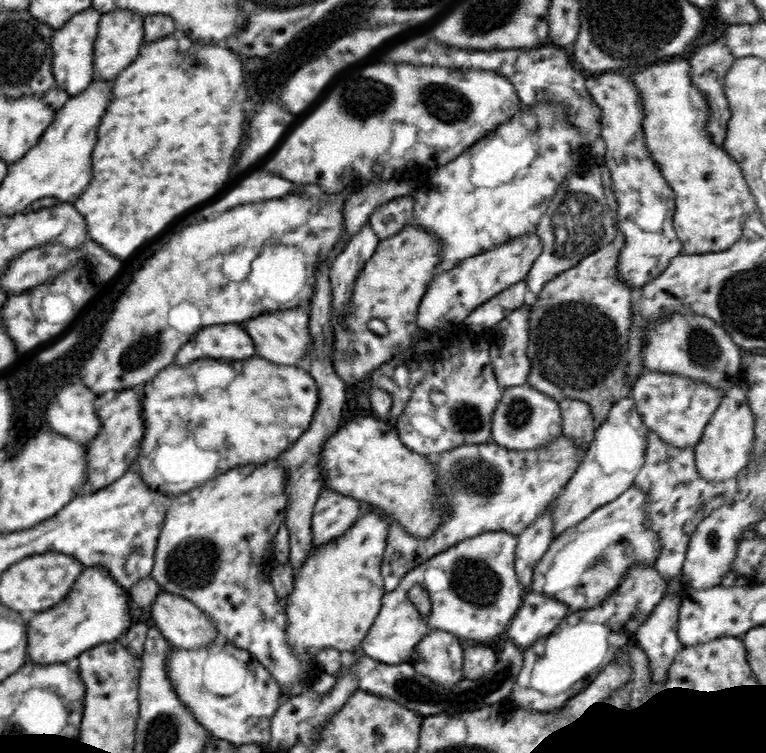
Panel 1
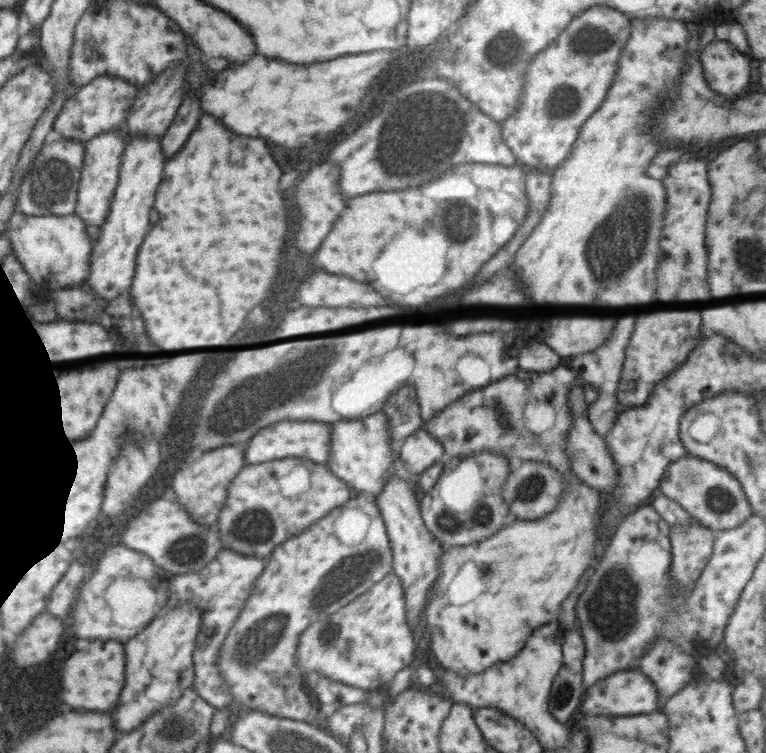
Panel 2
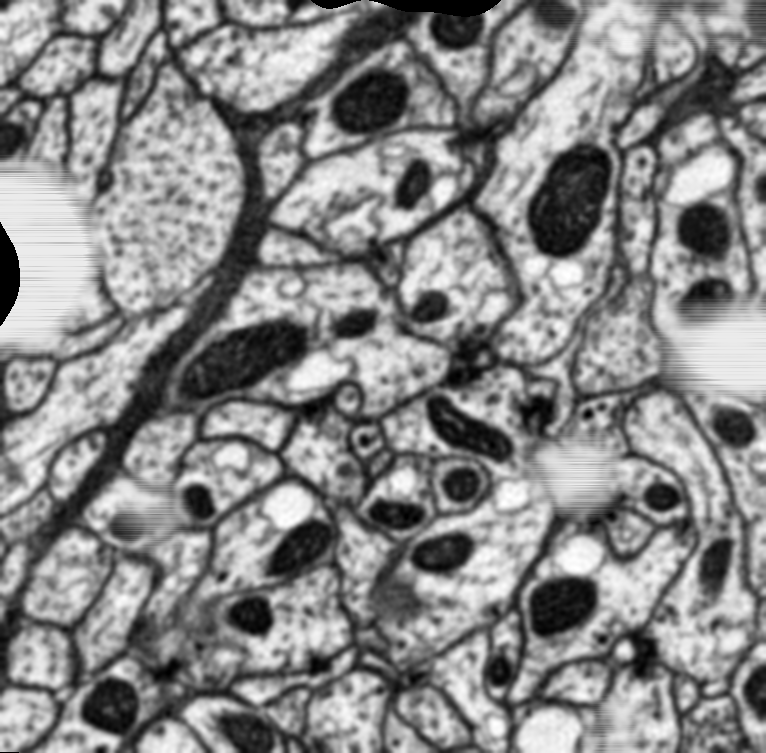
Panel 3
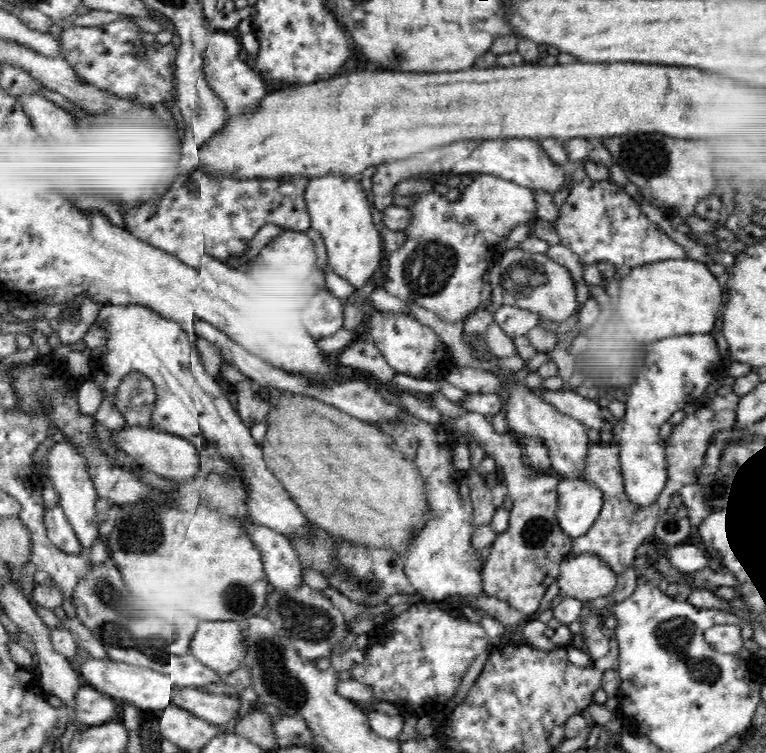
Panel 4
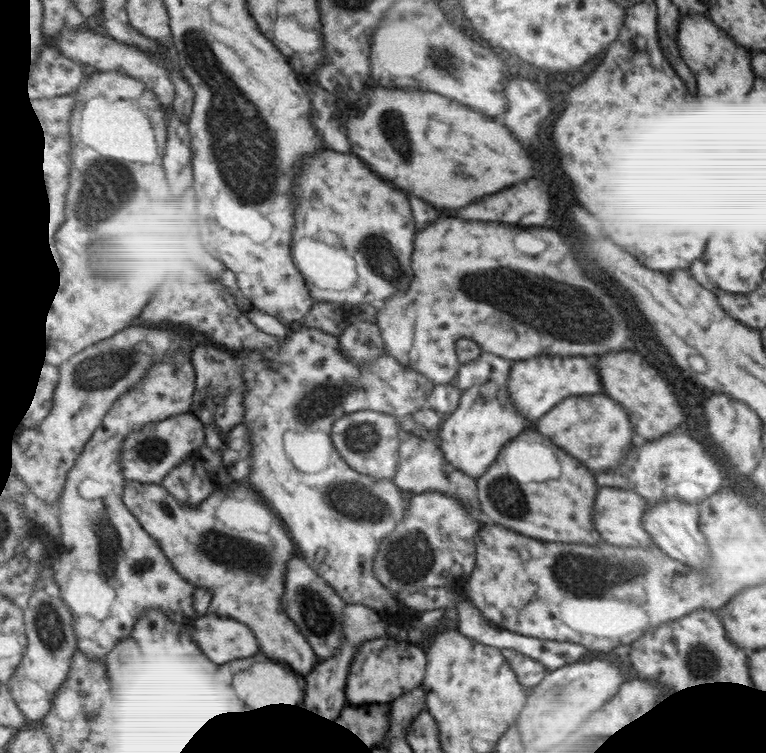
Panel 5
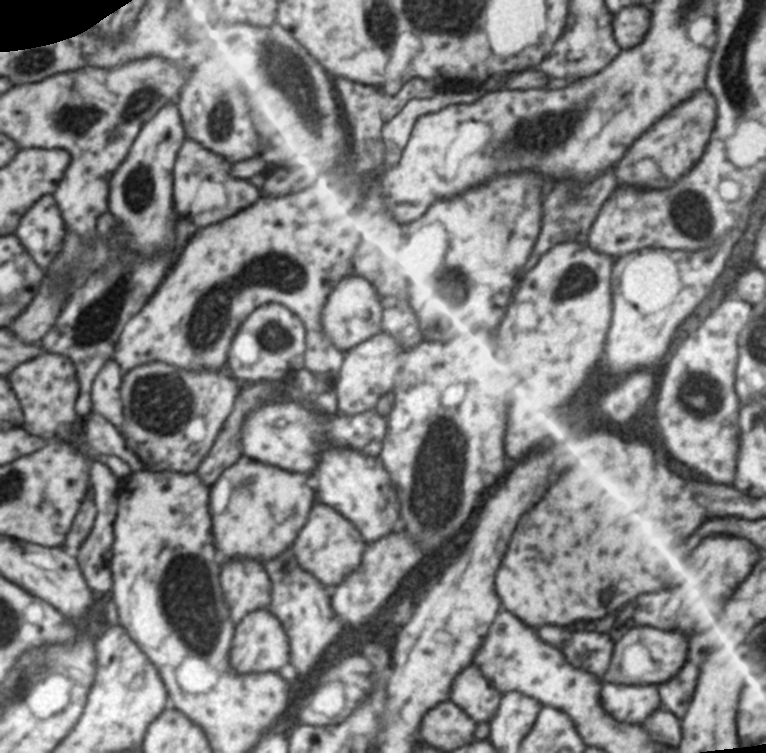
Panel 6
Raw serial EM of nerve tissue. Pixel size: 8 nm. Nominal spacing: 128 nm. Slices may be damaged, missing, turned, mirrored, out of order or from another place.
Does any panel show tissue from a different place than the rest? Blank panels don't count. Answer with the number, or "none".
4

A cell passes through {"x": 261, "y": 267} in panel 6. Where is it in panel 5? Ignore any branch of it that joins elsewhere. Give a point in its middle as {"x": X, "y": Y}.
{"x": 295, "y": 395}

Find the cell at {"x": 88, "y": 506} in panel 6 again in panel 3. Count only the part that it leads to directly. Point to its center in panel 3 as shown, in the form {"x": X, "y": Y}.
{"x": 286, "y": 712}

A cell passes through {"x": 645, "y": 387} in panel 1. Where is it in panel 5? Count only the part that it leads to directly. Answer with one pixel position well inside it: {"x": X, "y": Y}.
{"x": 150, "y": 455}

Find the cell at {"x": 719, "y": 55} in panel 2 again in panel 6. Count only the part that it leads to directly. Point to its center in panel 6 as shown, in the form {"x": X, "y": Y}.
{"x": 630, "y": 27}

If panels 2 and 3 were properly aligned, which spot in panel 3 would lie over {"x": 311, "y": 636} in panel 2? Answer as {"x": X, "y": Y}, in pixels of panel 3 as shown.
{"x": 247, "y": 614}

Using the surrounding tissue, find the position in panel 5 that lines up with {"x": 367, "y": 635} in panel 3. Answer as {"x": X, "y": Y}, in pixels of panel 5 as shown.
{"x": 449, "y": 592}

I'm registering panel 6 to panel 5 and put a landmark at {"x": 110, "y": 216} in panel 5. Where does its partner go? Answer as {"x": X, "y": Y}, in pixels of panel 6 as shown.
{"x": 427, "y": 29}

